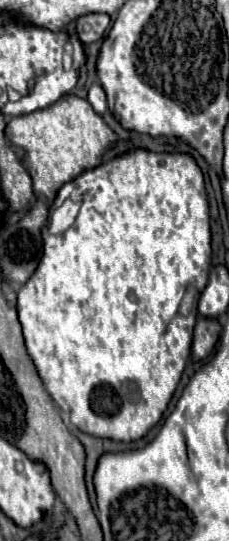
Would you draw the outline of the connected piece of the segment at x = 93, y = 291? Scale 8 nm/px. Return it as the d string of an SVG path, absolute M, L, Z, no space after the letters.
M133 150L121 158L115 158L111 162L105 162L93 170L83 172L75 180L67 182L55 202L81 202L81 210L77 216L77 224L73 224L69 230L61 234L49 234L43 232L43 258L39 262L39 268L29 278L29 282L23 284L17 298L19 308L19 322L23 326L25 346L29 356L33 358L37 372L55 400L55 404L69 414L69 420L73 426L77 426L81 432L97 436L97 438L109 438L117 442L133 442L143 438L151 426L155 426L163 412L167 410L173 392L179 384L179 378L185 370L185 364L191 354L191 338L193 328L197 320L197 312L189 312L187 316L181 314L179 306L183 302L183 296L189 286L195 290L203 290L207 284L207 272L211 262L211 230L209 230L209 206L207 206L207 194L203 184L203 174L195 160L187 154L153 154L147 150Z

